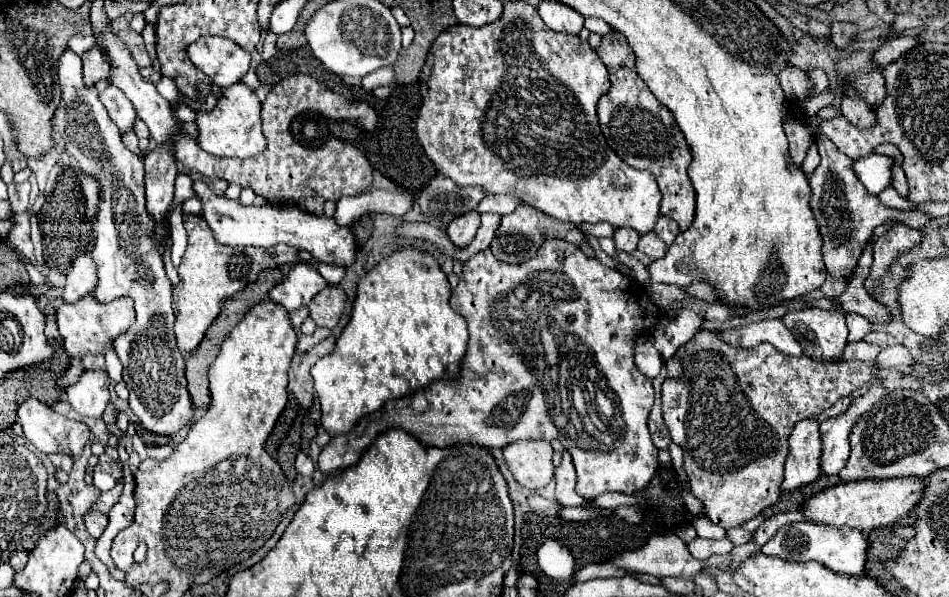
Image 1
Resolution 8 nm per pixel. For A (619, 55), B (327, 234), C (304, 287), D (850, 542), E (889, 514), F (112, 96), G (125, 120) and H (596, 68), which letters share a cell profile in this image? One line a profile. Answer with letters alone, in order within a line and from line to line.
A
B
C
D
E
F G
H

